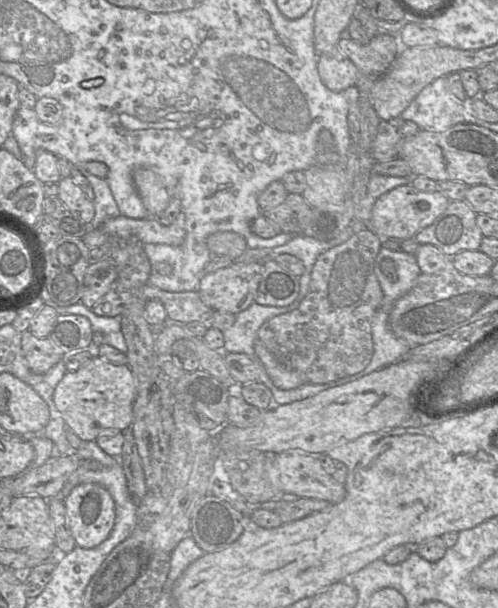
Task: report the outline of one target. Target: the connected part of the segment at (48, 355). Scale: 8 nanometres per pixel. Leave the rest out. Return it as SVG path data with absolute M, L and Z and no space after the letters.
M29 330L22 333L21 348L30 370L44 374L63 359L59 347L48 338L37 338Z

